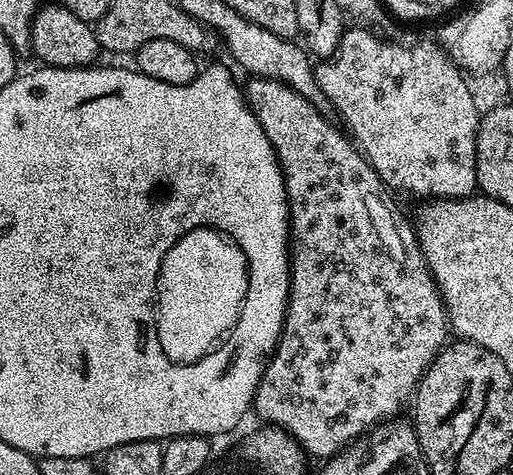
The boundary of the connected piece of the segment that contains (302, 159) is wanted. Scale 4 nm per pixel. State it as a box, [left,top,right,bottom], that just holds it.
[243,77,451,459]

